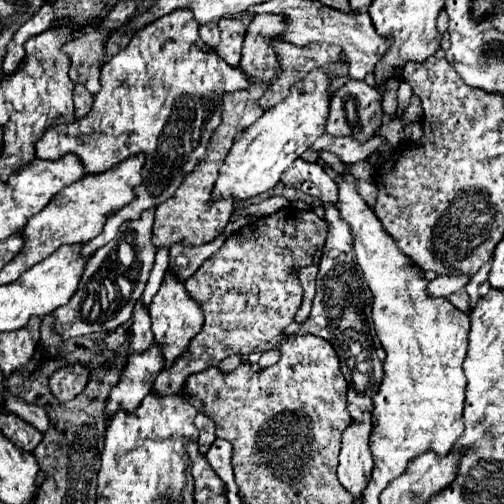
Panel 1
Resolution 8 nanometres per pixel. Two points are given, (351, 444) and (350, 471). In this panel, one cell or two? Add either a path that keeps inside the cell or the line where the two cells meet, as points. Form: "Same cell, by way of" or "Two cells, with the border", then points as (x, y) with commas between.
Same cell, by way of (351, 470)

